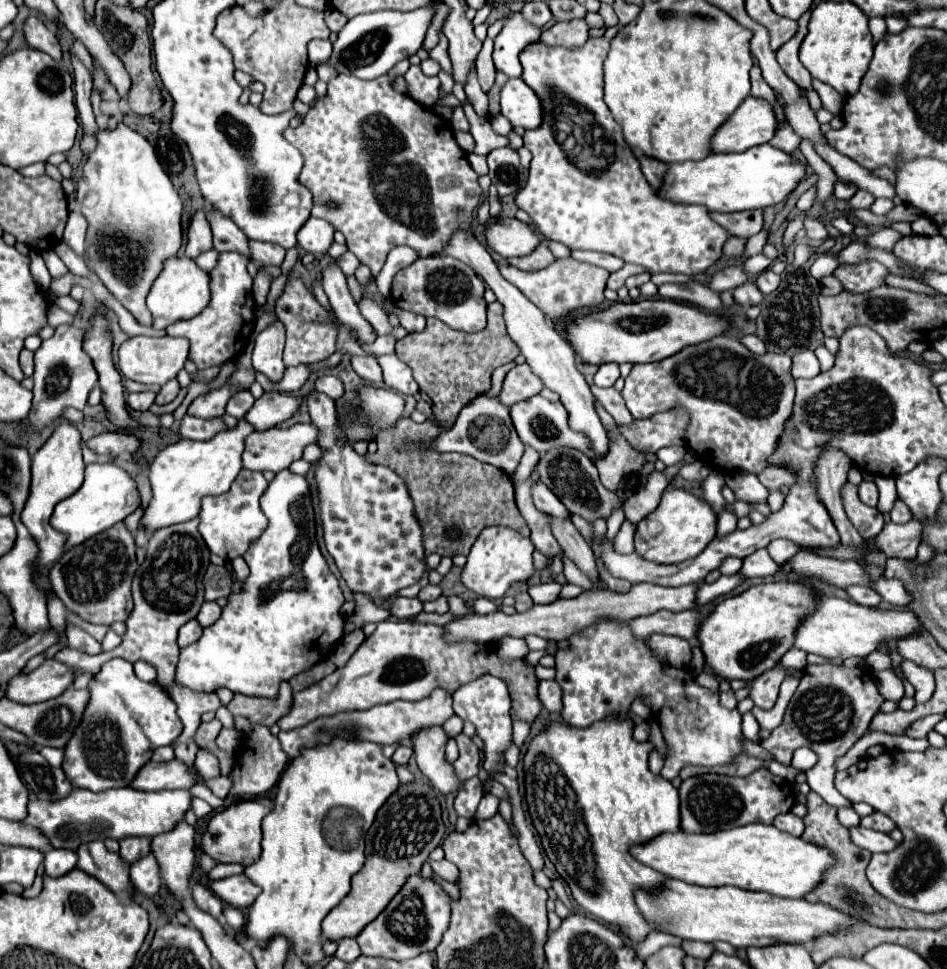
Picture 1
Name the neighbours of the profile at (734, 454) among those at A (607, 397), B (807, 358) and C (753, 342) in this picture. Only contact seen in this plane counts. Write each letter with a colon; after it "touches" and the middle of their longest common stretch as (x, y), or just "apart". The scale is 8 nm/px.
A: touches (626, 406)
B: touches (790, 369)
C: touches (751, 351)

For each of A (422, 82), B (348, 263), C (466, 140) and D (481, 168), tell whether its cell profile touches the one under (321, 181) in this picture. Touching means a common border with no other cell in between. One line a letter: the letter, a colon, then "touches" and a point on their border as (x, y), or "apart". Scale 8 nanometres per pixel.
A: touches (418, 101)
B: touches (354, 254)
C: touches (457, 143)
D: touches (471, 166)

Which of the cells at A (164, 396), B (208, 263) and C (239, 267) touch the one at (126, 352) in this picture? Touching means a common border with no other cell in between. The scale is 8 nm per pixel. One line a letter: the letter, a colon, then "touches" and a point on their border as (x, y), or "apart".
A: touches (168, 381)
B: apart
C: touches (183, 337)

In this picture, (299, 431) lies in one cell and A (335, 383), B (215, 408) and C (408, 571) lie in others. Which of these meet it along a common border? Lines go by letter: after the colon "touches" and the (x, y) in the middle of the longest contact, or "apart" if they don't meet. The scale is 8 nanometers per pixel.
A: apart
B: apart
C: touches (318, 428)

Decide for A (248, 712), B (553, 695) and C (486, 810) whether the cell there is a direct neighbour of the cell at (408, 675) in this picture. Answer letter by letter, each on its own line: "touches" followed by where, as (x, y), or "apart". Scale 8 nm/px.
A: touches (289, 708)
B: touches (537, 695)
C: apart

